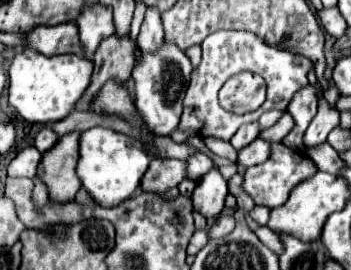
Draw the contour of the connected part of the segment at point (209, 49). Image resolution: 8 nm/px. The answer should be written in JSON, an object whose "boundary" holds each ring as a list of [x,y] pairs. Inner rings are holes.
{"boundary":[[[218,31],[218,33],[212,33],[202,43],[202,61],[200,61],[200,65],[192,71],[192,81],[190,81],[188,91],[186,91],[184,113],[182,113],[178,129],[194,131],[196,135],[202,135],[202,137],[214,137],[214,139],[230,141],[240,125],[250,123],[250,121],[258,121],[258,117],[264,111],[270,111],[270,109],[282,109],[284,111],[288,107],[292,95],[308,83],[308,73],[312,69],[314,69],[314,65],[312,65],[312,61],[308,61],[308,57],[300,57],[296,53],[276,49],[276,47],[264,43],[262,39],[258,39],[252,33],[244,33],[244,31]],[[240,71],[258,73],[268,83],[266,103],[258,111],[246,113],[246,115],[234,115],[234,113],[222,109],[222,105],[218,101],[218,91],[222,89],[224,81],[230,79],[232,75],[240,73]]]}

